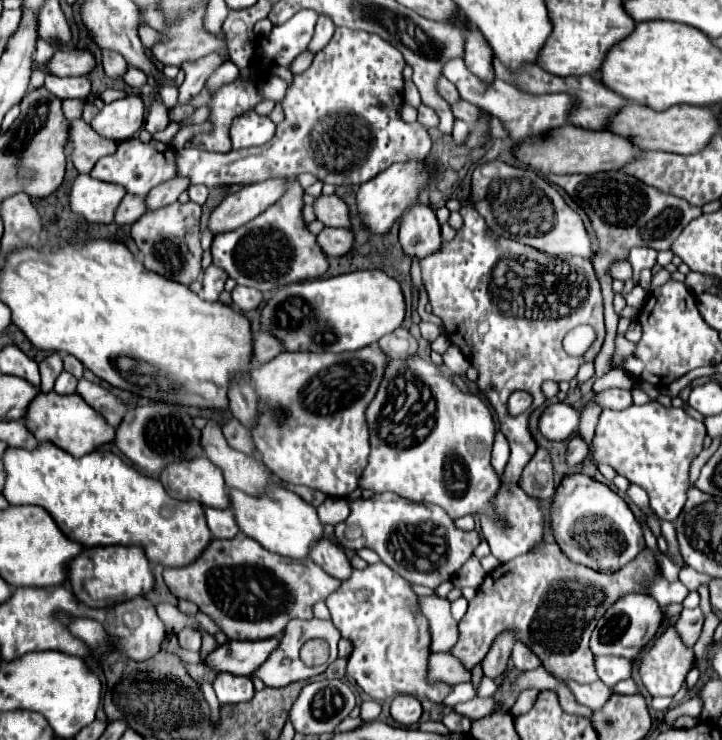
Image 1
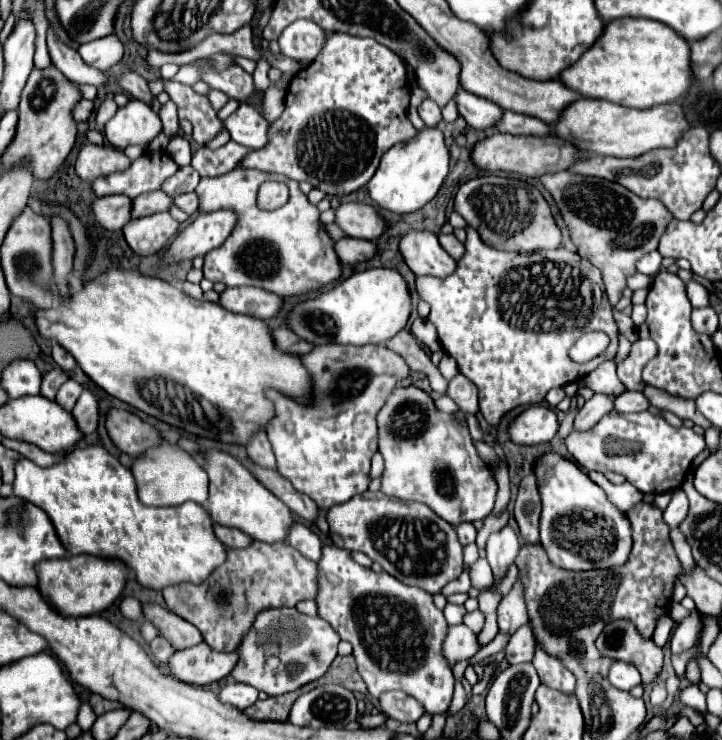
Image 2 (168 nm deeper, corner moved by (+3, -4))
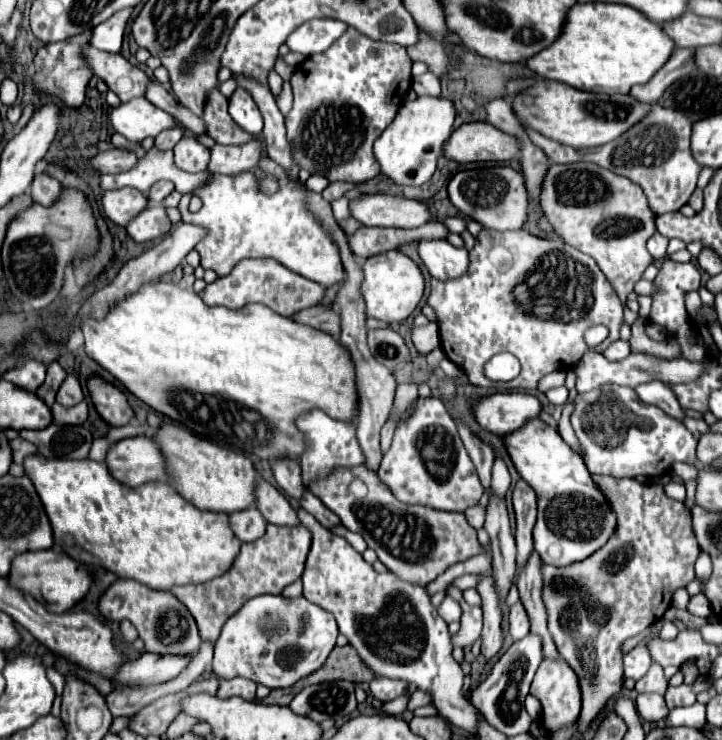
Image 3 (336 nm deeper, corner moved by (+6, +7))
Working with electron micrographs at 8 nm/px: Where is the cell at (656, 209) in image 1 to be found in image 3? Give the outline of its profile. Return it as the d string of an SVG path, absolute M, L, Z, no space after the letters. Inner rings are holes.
M573 163L573 165L551 165L545 183L543 183L543 211L559 237L579 249L581 253L595 259L607 281L613 285L621 301L627 301L627 295L633 291L635 283L643 277L643 271L653 263L653 257L647 253L645 243L655 233L655 215L649 209L647 197L639 185L635 185L631 179L611 173L609 169L603 169L595 163Z

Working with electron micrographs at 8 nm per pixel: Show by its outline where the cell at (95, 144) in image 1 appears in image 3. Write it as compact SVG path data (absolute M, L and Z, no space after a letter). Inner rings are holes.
M111 149L111 151L103 151L93 159L93 167L99 169L103 175L105 173L121 173L121 171L129 171L137 165L137 157L133 151L121 151L121 149Z

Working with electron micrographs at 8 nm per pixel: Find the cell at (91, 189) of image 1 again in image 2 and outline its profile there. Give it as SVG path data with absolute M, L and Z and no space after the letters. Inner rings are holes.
M122 194L94 198L92 212L100 226L108 230L120 230L130 220L130 198Z

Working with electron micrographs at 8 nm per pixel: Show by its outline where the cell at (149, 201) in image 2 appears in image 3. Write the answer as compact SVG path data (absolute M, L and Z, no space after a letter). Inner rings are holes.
M159 181L159 183L155 183L155 185L151 187L151 191L147 193L147 197L149 197L151 205L159 205L173 189L175 189L175 185L173 185L171 181Z

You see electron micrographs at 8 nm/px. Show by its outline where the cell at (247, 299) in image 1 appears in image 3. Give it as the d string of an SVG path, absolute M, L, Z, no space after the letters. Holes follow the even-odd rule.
M265 257L265 259L239 261L239 265L235 265L235 269L227 277L217 277L213 283L209 283L199 293L199 297L207 305L223 305L227 309L241 309L247 303L263 303L269 309L273 309L275 313L291 317L291 315L299 313L299 309L319 305L325 297L325 287L293 273L291 269L287 269L285 265L281 265L275 259ZM273 265L277 265L275 271L273 271Z

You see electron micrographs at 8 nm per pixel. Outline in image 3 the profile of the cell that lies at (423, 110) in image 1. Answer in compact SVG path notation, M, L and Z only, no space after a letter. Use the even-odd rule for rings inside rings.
M427 71L427 73L419 75L419 77L413 77L411 89L413 89L417 95L441 95L439 77L433 75L431 71Z

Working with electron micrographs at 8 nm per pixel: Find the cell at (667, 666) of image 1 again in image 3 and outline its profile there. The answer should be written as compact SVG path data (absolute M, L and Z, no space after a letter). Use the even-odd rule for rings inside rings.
M653 693L651 695L639 695L635 699L635 705L637 705L639 715L645 721L651 721L651 723L661 721L661 719L665 719L669 715L669 709L665 705L665 699L659 697L659 695L653 695Z

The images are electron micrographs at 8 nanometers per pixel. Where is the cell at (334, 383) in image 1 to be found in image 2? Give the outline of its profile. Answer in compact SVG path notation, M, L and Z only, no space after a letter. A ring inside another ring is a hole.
M328 344L328 346L316 346L312 352L300 356L304 368L310 374L312 380L312 394L308 404L300 404L294 398L278 392L278 390L266 390L266 398L272 400L276 406L276 414L266 426L268 440L272 444L278 472L292 482L292 486L298 492L308 494L318 508L332 508L336 504L348 502L352 496L362 494L368 484L368 472L370 472L370 460L378 450L378 432L376 432L376 414L384 406L386 398L394 390L394 386L408 376L406 362L388 350L386 346L378 344L366 344L366 346L340 346L340 344Z

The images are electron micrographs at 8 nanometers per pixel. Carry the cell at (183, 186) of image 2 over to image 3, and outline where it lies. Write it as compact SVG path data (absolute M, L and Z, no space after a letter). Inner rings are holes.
M183 137L177 145L175 145L175 165L179 165L179 169L189 171L189 173L199 173L207 169L207 161L209 161L209 149L205 145L201 145L195 137Z

